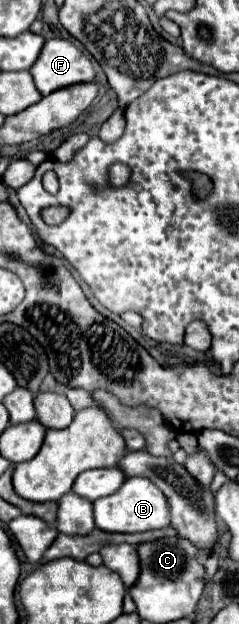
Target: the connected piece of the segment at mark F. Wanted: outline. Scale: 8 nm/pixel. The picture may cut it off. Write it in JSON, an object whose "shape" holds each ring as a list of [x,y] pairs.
{"shape":[[[62,38],[46,40],[40,58],[30,68],[30,72],[42,96],[48,96],[50,92],[72,84],[94,80],[91,56]]]}

